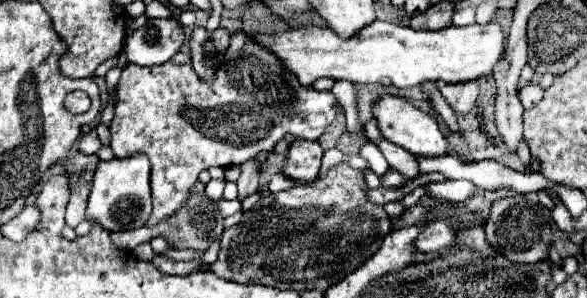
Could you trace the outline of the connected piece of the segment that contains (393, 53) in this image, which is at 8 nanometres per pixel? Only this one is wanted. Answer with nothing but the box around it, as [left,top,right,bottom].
[254,21,504,87]

